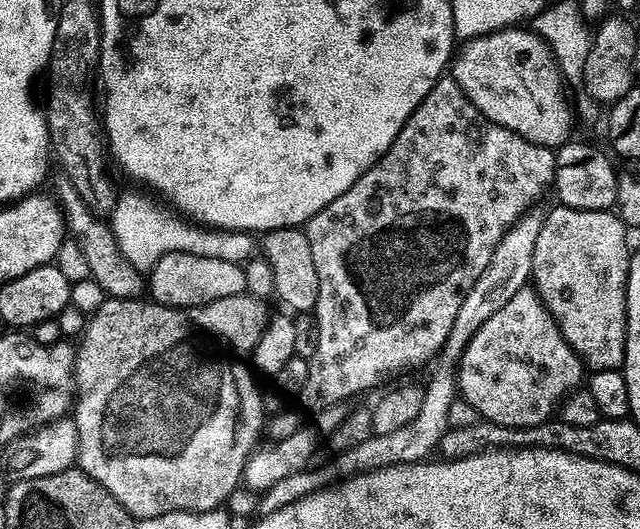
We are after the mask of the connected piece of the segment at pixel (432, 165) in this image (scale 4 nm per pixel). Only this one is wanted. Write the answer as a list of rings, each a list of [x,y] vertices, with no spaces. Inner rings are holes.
[[[441,76],[426,92],[422,104],[414,108],[414,112],[402,124],[398,136],[390,144],[390,148],[376,161],[368,171],[356,181],[338,200],[326,204],[322,212],[318,212],[303,227],[304,235],[310,240],[310,252],[314,252],[314,266],[318,268],[319,292],[316,301],[314,317],[318,324],[318,352],[308,359],[308,379],[300,389],[298,401],[311,412],[319,412],[339,406],[345,400],[360,394],[376,385],[387,373],[396,372],[406,366],[420,366],[428,362],[439,350],[443,351],[448,345],[448,337],[454,328],[454,316],[458,316],[458,308],[462,308],[462,300],[470,288],[474,288],[474,280],[486,272],[490,264],[490,256],[494,256],[494,248],[502,240],[517,218],[521,218],[543,194],[544,189],[553,185],[556,177],[556,155],[553,147],[539,146],[498,124],[491,122],[470,101],[466,92],[451,76]]]

